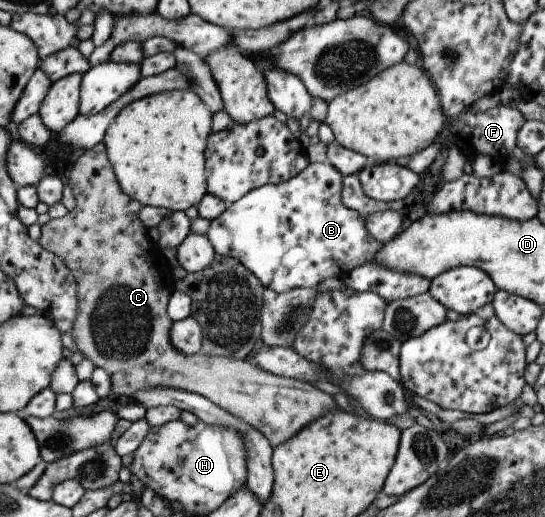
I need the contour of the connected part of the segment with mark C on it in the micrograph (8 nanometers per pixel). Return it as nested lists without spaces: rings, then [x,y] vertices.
[[[102,141],[84,150],[84,154],[77,158],[69,172],[68,186],[74,196],[74,208],[63,217],[49,219],[42,224],[38,243],[62,260],[76,282],[78,313],[70,336],[76,351],[110,376],[110,390],[113,394],[131,397],[138,390],[155,387],[197,393],[243,422],[248,422],[272,447],[284,443],[328,411],[339,409],[330,394],[307,382],[269,374],[247,360],[208,357],[200,352],[187,356],[177,352],[169,342],[168,332],[172,320],[166,313],[166,304],[174,290],[175,280],[159,246],[146,235],[146,228],[139,220],[138,212],[142,204],[126,195],[117,184]]]

